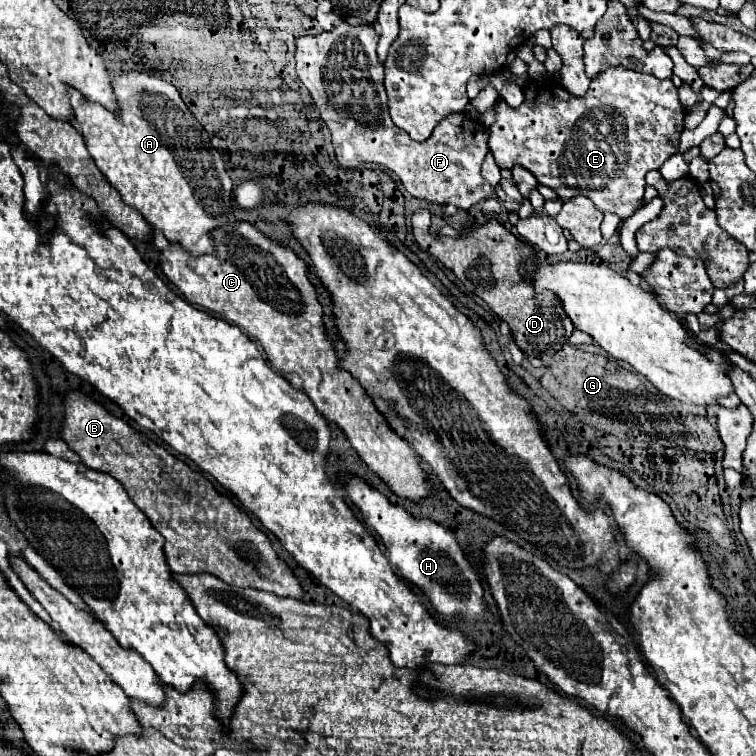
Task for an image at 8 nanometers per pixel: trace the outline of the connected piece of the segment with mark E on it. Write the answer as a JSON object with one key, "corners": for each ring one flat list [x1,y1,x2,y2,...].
{"corners":[[610,67,606,71,602,71,602,75,596,75,596,79,592,79,590,83,590,89,586,91,584,97,576,99,576,95,564,91,564,87,560,87,560,81,556,77,546,77,546,79,540,79,540,81,534,81,530,79,528,85,524,87,524,103,520,107,510,107,506,101,498,101,494,105,494,113,496,113,496,121,494,125,490,125,490,141,488,141,488,147,496,159,496,165,500,169,514,169,516,165,528,169,536,179,538,183,554,189,560,199,572,199,576,195,584,195,588,199,592,199,592,203,596,203,596,209,602,211,602,213,614,213,618,217,630,217,640,205,642,205,642,197,644,197,644,187,646,187,646,173,652,171,652,169,660,169,662,163,672,157,674,153,680,151,680,135,684,131,684,109,678,101,678,89,674,87,672,81,660,81,656,79,654,75,648,75,648,73,636,73,632,69,624,69,624,67]]}

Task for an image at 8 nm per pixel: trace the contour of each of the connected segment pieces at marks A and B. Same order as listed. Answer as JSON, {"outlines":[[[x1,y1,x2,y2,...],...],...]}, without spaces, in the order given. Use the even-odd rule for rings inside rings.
{"outlines":[[[126,71,126,75,112,77,112,89,118,101,118,111,108,111,104,105,84,99,80,91,68,91,74,121,84,135,88,153,92,155,104,177,120,191,124,203,140,211,144,219,152,227,160,229,168,241,180,243,192,255,212,253,214,247,208,233,214,227,226,223,228,207,232,201,232,181,226,173,222,153,212,147,210,137,194,119,186,103,180,99,178,89,172,83,164,81,160,75]],[[82,391,68,393,68,397,62,399,62,409,64,409,64,419,62,419,62,427,60,427,60,439,68,445,68,449,72,449,76,455,80,455,80,459,88,467,108,473,124,485,130,499,138,505,138,509,142,509,146,513,146,517,156,527,156,531,166,539,164,555,166,555,166,563,168,563,170,571,174,571,174,573,206,571,206,573,220,577,228,585,266,589,280,597,302,599,304,591,302,591,298,579,294,577,290,567,278,557,268,535,264,531,260,531,250,521,246,511,236,507,228,495,218,493,216,487,202,473,194,471,182,459,174,457,160,445,156,445,156,443,146,445,138,431,134,431,120,417,112,415,102,403,94,401,92,397,86,397]]]}

